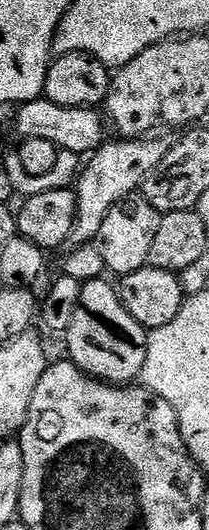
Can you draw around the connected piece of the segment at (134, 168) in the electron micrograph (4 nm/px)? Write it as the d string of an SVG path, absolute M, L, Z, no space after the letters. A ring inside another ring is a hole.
M164 133L161 139L156 137L141 137L138 139L121 138L120 143L105 142L97 148L84 167L80 175L80 184L74 187L76 193L76 220L68 237L69 248L82 247L91 244L102 227L102 221L106 221L106 213L114 205L129 198L143 184L144 177L149 175L170 153L170 149L176 144L177 136L172 133Z

